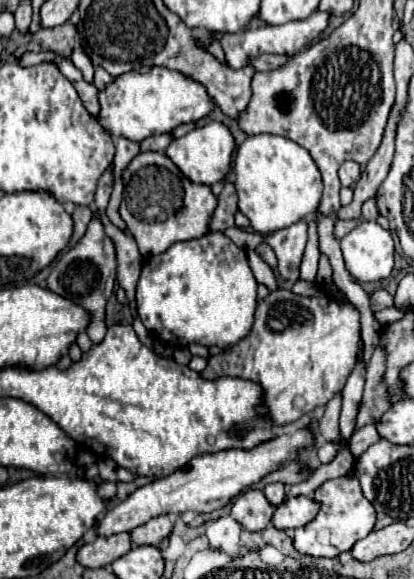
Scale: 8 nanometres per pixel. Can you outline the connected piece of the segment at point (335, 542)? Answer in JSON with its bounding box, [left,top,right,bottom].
[294,476,376,558]

